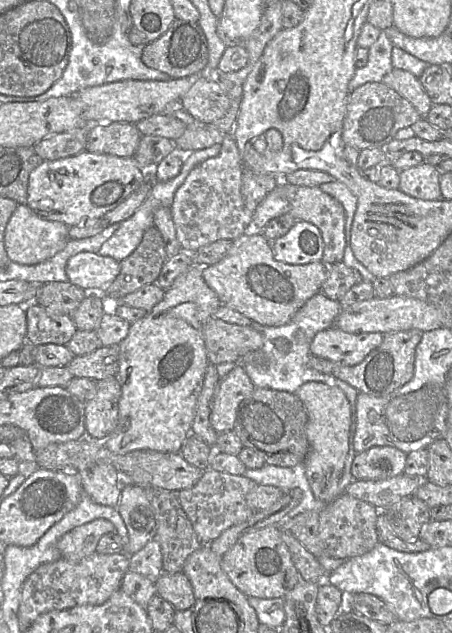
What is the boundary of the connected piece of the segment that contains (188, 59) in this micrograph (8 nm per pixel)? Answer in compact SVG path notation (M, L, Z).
M175 19L165 33L143 46L141 60L147 67L162 71L171 78L200 75L208 62L205 34L197 22Z

